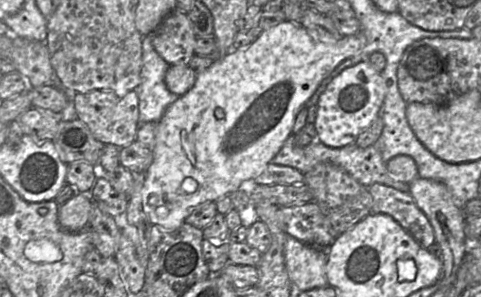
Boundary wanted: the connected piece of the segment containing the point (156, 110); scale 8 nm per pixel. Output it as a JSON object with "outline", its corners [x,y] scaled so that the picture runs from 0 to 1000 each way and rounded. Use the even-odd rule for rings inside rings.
{"outline":[[[314,118],[299,121],[291,279],[281,300],[287,320],[289,424],[306,411],[328,411],[345,367],[372,330],[343,283],[351,222],[322,172]]]}

